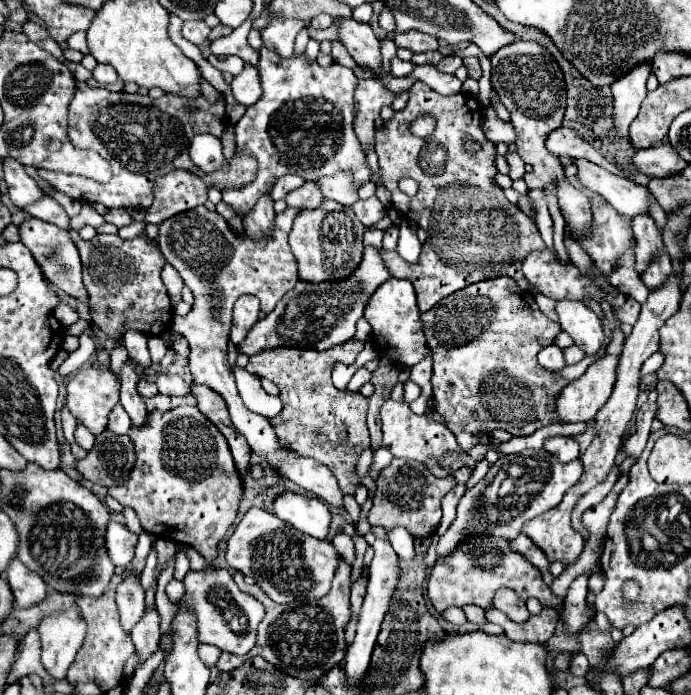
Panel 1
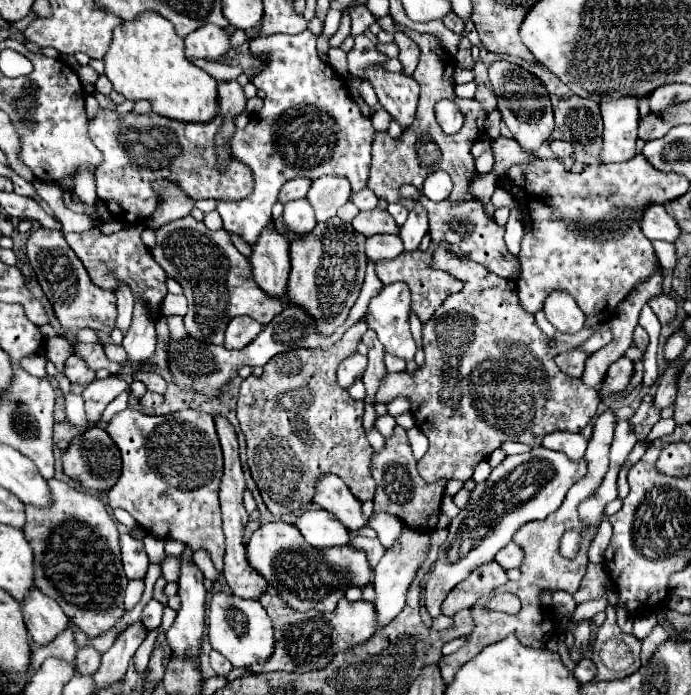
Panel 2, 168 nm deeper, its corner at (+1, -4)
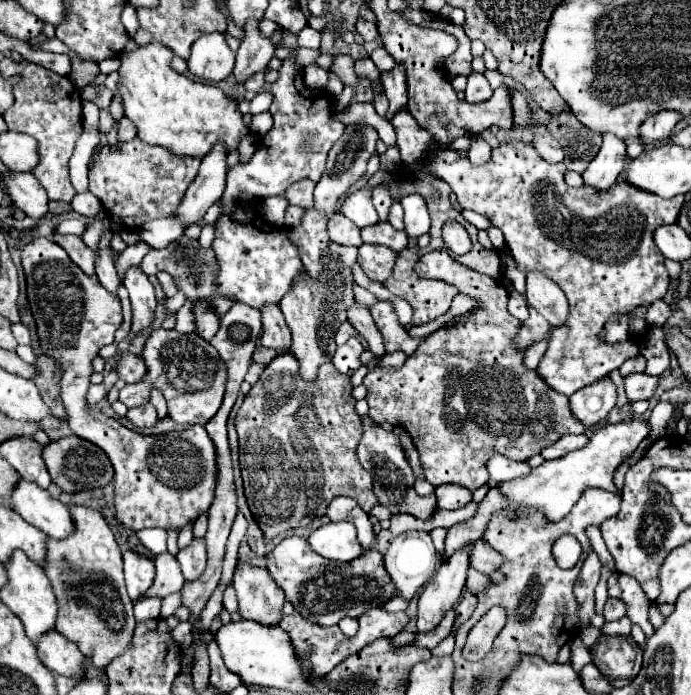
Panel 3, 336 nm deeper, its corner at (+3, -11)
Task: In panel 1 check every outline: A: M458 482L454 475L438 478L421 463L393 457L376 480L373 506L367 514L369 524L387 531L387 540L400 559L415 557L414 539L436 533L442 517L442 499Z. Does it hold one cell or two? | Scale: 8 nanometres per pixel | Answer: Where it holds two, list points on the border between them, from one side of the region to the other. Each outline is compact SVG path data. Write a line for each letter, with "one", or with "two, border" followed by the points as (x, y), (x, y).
A: two, border (387, 531), (394, 526), (401, 525), (414, 538)

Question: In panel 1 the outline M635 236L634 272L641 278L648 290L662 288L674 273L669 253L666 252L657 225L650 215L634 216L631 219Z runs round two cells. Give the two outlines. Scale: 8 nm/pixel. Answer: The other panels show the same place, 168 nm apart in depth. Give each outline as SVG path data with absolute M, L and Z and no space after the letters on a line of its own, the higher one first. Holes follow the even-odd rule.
M650 215L634 216L631 219L632 230L635 236L635 264L634 272L640 277L651 262L658 260L665 250L662 233L659 233L657 225Z
M664 250L658 260L649 264L646 272L640 278L649 291L657 290L657 288L662 288L667 279L672 276L672 273L674 273L674 269L669 253Z

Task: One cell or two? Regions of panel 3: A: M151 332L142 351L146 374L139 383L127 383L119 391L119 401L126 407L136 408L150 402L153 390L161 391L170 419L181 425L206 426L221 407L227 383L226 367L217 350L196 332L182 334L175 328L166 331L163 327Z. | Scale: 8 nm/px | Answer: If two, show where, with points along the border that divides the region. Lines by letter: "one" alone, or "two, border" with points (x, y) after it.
A: one

